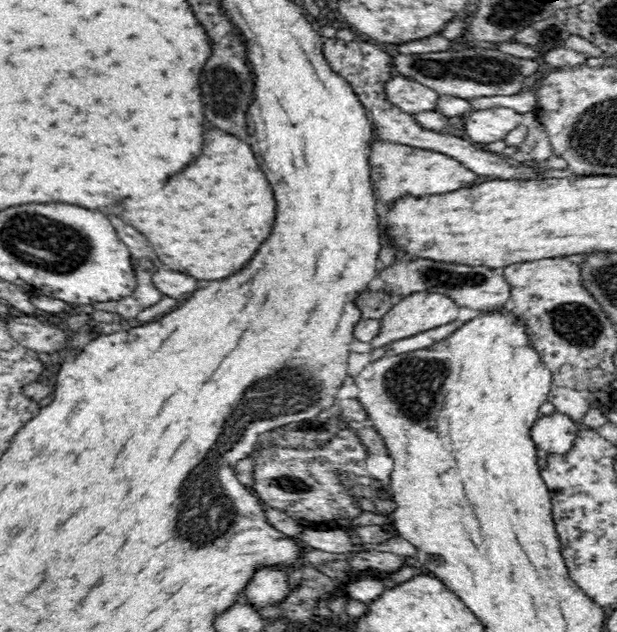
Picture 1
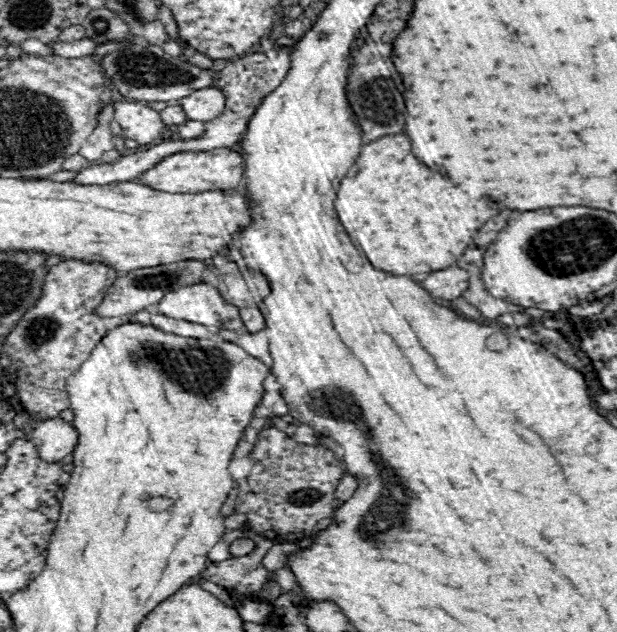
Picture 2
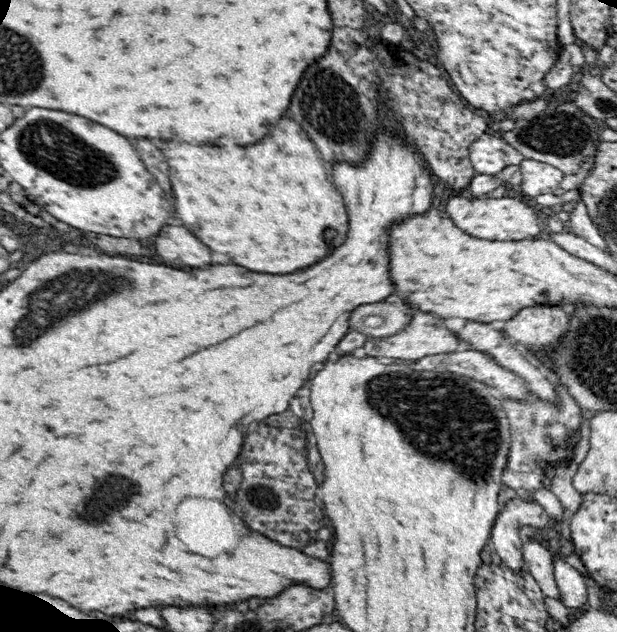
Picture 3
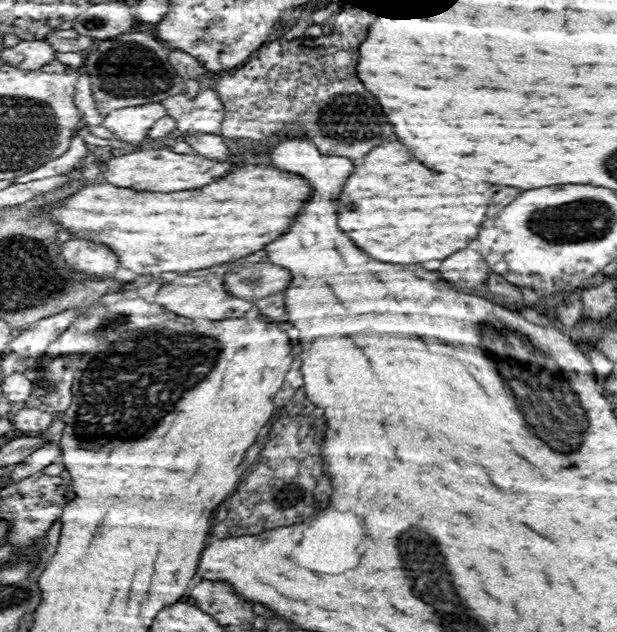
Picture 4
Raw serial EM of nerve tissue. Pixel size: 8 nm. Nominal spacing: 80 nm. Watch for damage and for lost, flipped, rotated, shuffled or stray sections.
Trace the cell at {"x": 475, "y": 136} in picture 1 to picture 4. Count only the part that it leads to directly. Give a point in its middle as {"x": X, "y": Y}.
{"x": 128, "y": 124}

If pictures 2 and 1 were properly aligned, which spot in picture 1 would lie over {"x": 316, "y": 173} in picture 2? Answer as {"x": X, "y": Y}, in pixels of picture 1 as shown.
{"x": 299, "y": 177}

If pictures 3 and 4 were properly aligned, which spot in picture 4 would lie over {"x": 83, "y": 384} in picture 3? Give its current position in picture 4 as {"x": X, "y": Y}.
{"x": 493, "y": 472}

